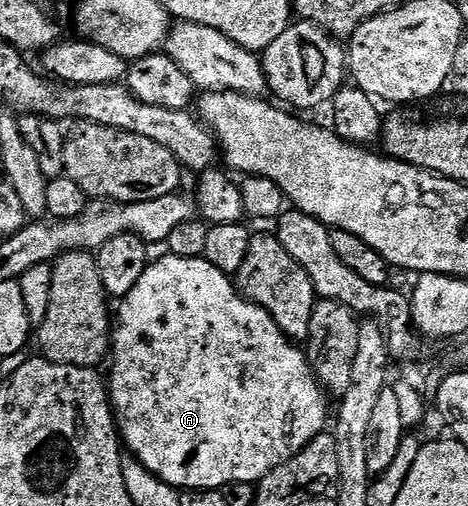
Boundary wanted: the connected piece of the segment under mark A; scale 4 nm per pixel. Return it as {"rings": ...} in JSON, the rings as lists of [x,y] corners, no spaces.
{"rings":[[[167,254],[161,255],[161,260],[153,259],[148,269],[138,278],[138,283],[130,294],[126,294],[120,301],[120,317],[115,317],[114,331],[110,337],[110,365],[112,364],[112,377],[106,380],[109,397],[112,401],[112,410],[116,417],[116,431],[120,434],[123,447],[150,470],[150,474],[166,482],[171,488],[177,490],[224,490],[227,484],[255,485],[274,466],[282,466],[294,454],[298,454],[315,436],[325,431],[324,423],[329,423],[330,408],[328,400],[316,375],[308,365],[308,357],[300,352],[295,343],[284,335],[258,305],[244,299],[236,291],[236,285],[222,270],[210,266],[210,262],[203,258],[178,258]]]}

